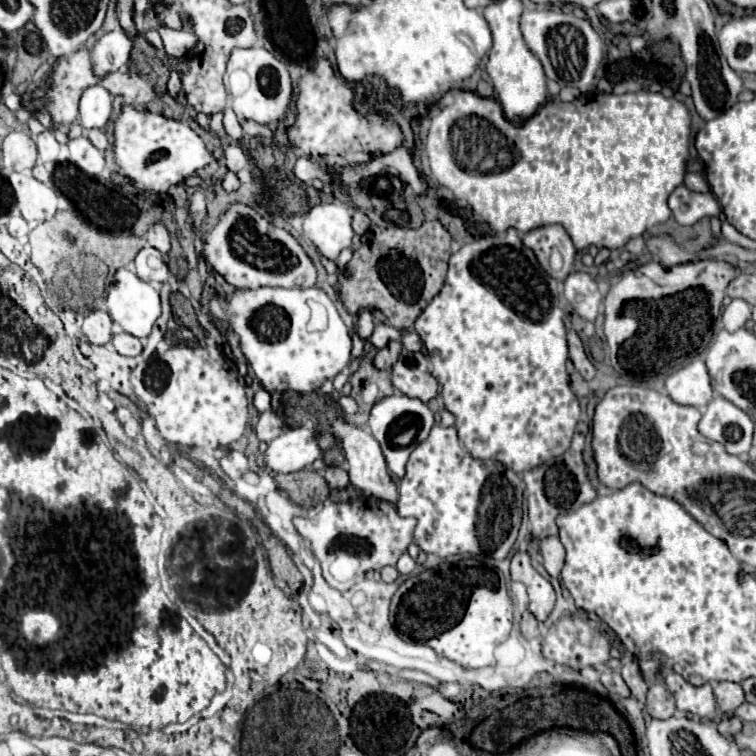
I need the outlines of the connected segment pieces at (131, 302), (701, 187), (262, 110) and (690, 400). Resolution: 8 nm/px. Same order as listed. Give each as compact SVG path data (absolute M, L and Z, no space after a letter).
M120 268L114 274L114 280L116 282L106 292L106 306L108 306L108 314L110 314L112 322L136 338L146 338L150 334L154 322L160 316L160 294L158 294L158 290L154 286L150 286L148 282L140 280L132 270L126 270L126 268Z
M686 172L686 174L684 174L684 184L686 184L690 190L694 190L694 192L710 192L704 176L702 176L702 174L696 174L696 172Z
M264 48L234 50L224 74L224 86L236 116L240 120L254 120L262 126L280 122L292 104L292 80L288 68L284 68L284 64Z
M700 358L682 366L674 374L666 378L666 390L672 400L678 404L688 404L696 408L704 408L708 400L712 400L712 386L708 380L708 372Z

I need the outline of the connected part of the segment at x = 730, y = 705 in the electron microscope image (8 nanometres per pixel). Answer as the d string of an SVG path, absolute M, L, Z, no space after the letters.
M718 682L714 686L714 696L716 696L718 710L724 714L732 714L744 702L742 686L736 682Z

